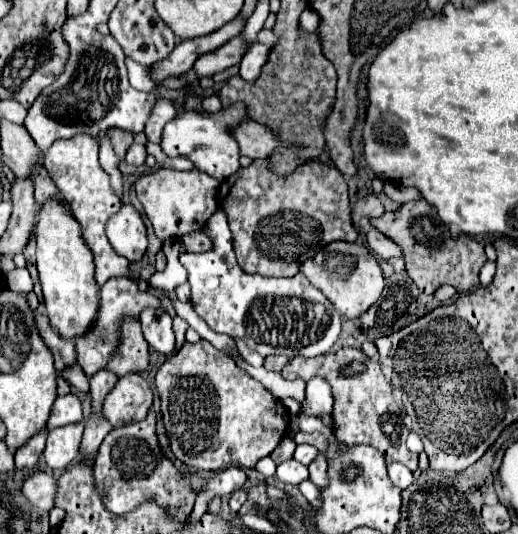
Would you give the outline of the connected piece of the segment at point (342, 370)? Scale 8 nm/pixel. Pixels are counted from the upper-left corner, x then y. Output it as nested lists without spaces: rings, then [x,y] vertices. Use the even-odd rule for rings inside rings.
[[[340,348],[338,352],[328,352],[328,354],[314,356],[314,358],[296,356],[284,366],[282,376],[286,380],[316,378],[316,376],[328,380],[332,386],[332,394],[334,394],[332,420],[334,420],[336,440],[348,446],[370,444],[384,456],[386,462],[400,462],[408,466],[412,472],[416,472],[418,456],[406,448],[408,430],[402,422],[404,414],[400,412],[394,400],[394,390],[388,384],[384,372],[380,370],[380,364],[370,362],[362,350]]]

